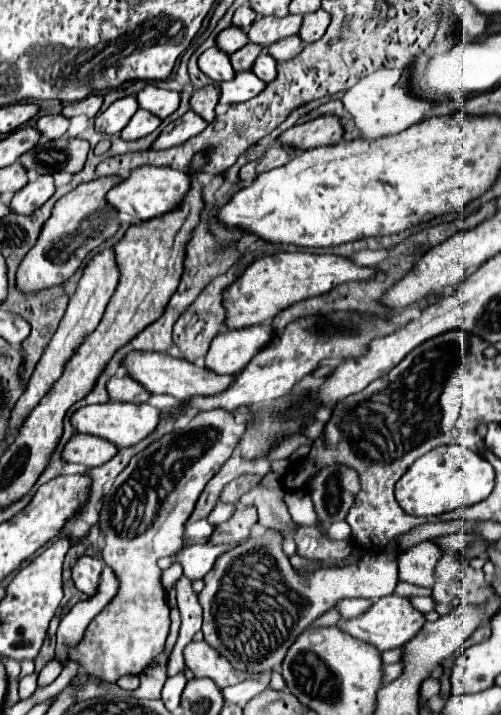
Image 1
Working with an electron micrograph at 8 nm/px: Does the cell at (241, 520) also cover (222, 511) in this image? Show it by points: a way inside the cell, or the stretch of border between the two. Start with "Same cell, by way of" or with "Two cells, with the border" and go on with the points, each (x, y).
Two cells, with the border (214, 529), (216, 527), (219, 527), (224, 521), (227, 521), (234, 514), (234, 511), (236, 510), (236, 505)

